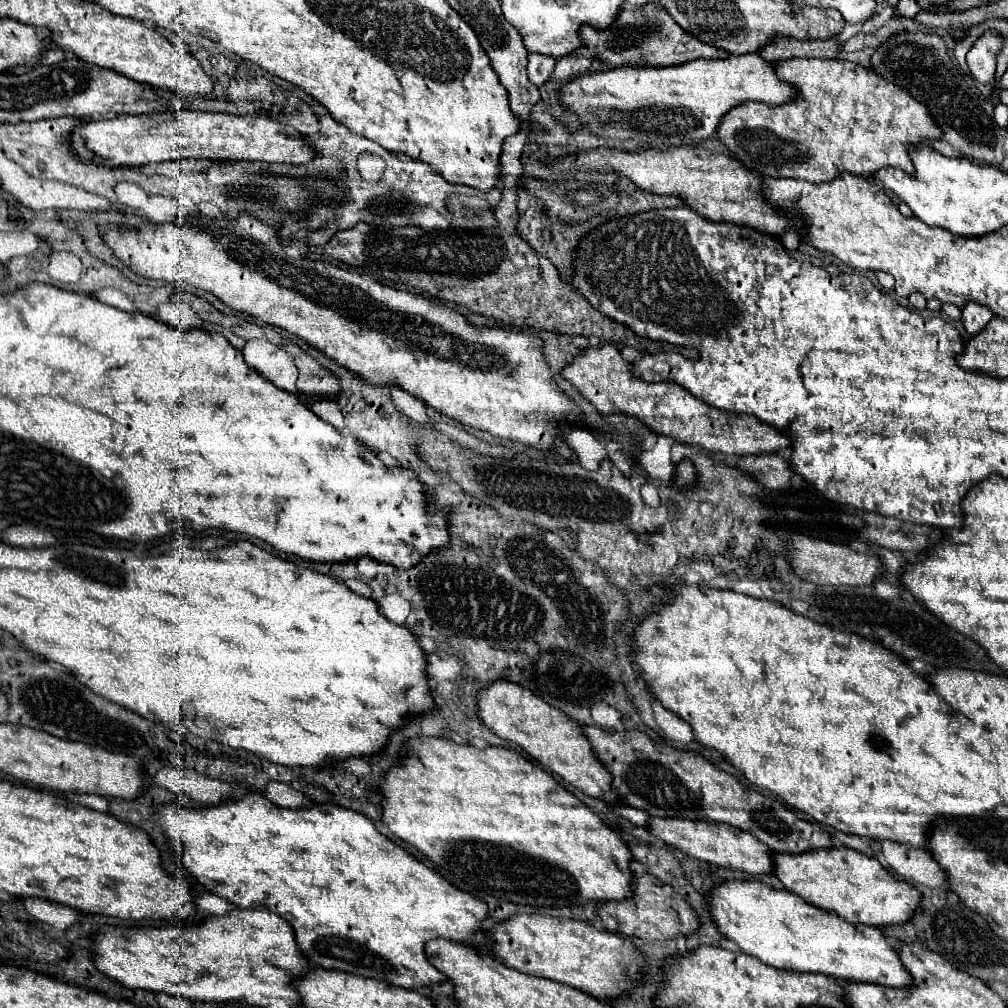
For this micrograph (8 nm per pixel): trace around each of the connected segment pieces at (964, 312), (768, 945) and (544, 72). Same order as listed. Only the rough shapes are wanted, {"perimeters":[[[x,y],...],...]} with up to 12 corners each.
{"perimeters":[[[977,302],[961,308],[969,334],[977,334],[993,318],[991,310]],[[755,880],[705,900],[773,968],[911,984],[881,930]],[[529,54],[529,82],[541,86],[555,66],[551,56]]]}

